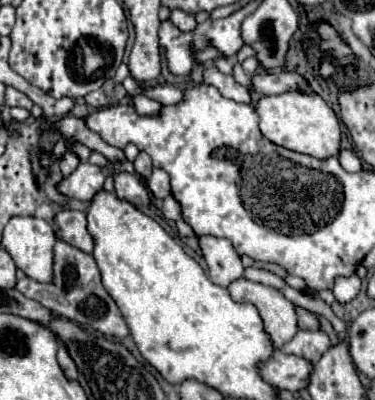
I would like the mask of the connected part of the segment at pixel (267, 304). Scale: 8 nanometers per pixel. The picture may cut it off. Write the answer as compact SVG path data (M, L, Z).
M239 278L237 282L231 282L227 290L231 292L233 300L251 302L257 306L265 330L271 334L275 348L281 348L299 332L295 306L279 290L251 282L247 278Z

